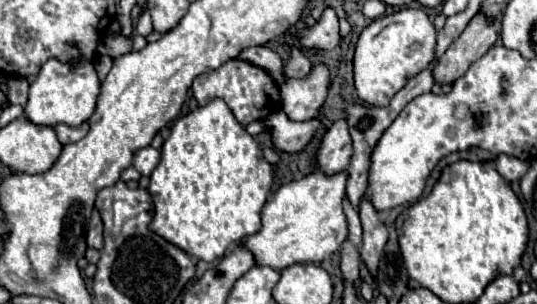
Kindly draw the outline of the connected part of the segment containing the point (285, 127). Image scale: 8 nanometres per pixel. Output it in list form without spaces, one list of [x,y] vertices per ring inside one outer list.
[[[276,111],[268,115],[264,123],[270,129],[274,145],[288,153],[302,151],[318,129],[318,119],[312,119],[308,123],[292,123],[284,111]]]

